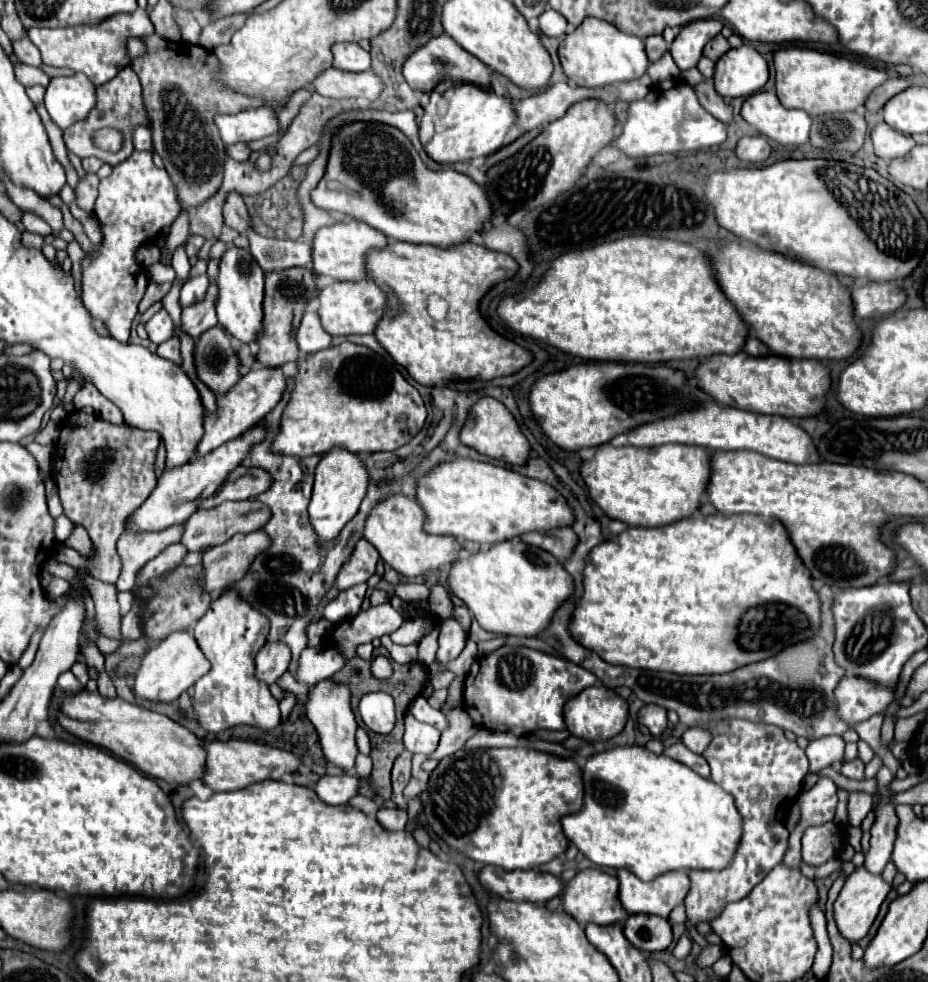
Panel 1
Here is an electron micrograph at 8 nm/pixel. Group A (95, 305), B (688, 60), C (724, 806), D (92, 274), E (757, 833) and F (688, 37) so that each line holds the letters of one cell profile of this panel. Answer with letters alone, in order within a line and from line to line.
A D
B F
C
E

